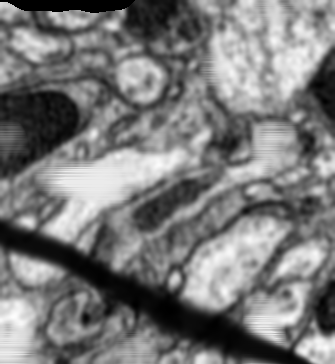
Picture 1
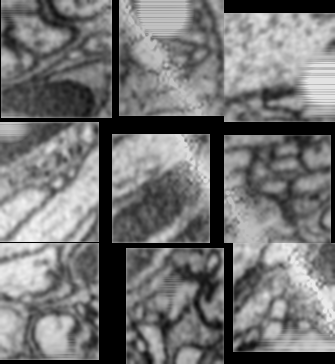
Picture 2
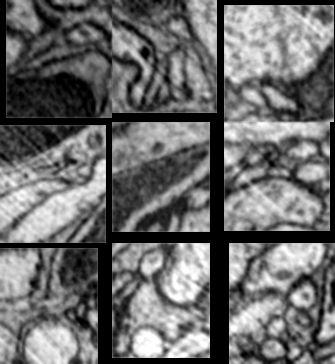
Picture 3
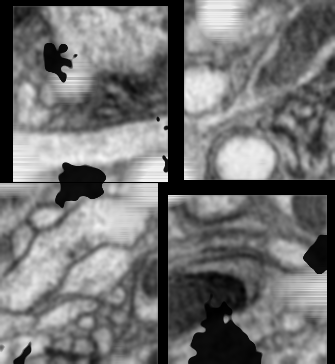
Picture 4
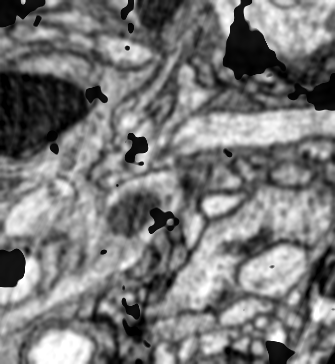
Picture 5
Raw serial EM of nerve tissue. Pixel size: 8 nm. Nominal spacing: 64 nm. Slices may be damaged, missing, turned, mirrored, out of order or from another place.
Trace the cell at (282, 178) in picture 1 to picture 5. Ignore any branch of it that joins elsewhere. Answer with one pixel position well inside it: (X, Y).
(322, 149)

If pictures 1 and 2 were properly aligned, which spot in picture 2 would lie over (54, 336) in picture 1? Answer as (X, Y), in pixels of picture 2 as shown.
(41, 345)

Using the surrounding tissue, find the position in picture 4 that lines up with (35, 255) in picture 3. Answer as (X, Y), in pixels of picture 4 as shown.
(231, 74)

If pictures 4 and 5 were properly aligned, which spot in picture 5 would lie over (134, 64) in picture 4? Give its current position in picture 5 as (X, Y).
(294, 60)

